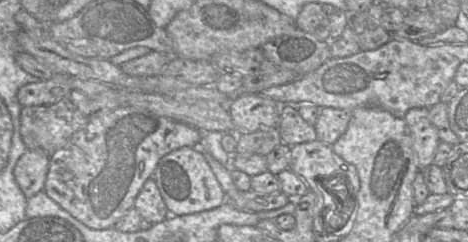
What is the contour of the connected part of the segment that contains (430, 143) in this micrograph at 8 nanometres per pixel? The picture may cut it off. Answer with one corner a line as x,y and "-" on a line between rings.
429,108
409,109
403,117
412,136
413,150
419,170
433,164
436,149
440,143
437,130
429,120

